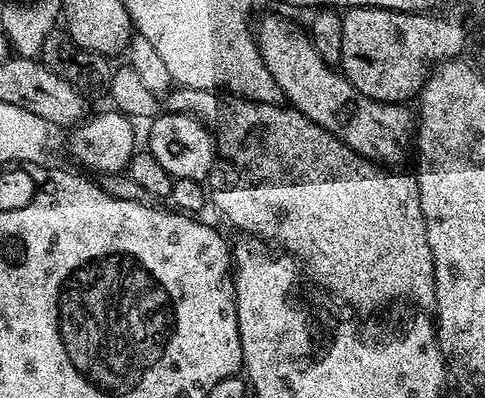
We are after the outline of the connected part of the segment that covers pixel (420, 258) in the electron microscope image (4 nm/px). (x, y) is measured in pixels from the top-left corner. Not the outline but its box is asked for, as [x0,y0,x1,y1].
[106,66,436,313]

